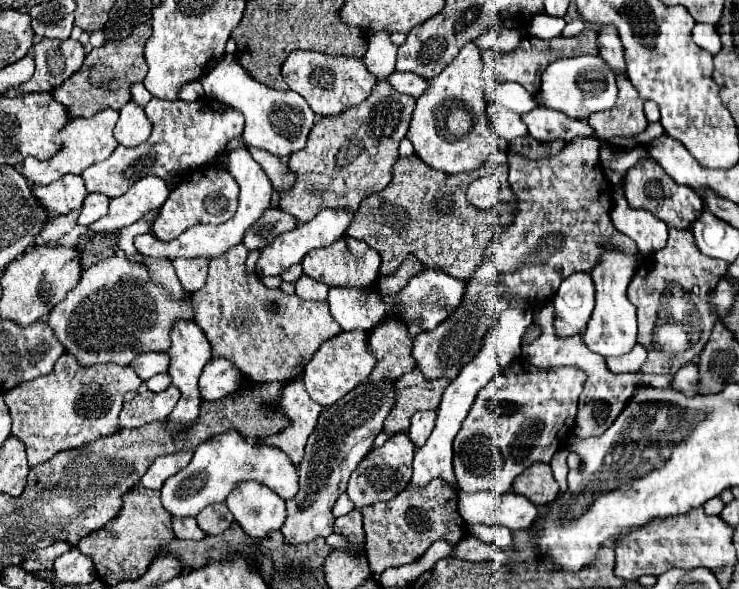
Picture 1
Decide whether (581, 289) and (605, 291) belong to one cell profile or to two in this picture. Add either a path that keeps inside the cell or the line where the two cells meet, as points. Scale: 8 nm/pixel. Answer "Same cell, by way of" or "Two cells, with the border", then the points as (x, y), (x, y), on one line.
Two cells, with the border (583, 336), (585, 330), (587, 329), (587, 324), (591, 319), (594, 307), (596, 306), (596, 289), (593, 288), (593, 281), (590, 277), (590, 274)

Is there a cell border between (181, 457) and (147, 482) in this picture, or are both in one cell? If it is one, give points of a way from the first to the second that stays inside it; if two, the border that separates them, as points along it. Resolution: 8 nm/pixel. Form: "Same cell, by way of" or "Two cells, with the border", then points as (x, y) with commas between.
Same cell, by way of (164, 470)

